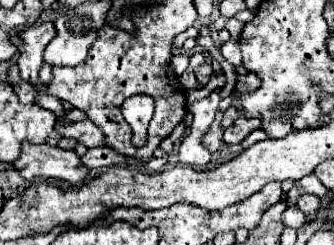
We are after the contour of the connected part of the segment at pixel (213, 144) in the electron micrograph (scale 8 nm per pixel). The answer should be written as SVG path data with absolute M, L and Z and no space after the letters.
M217 110L217 114L215 114L215 122L211 124L209 132L207 132L207 134L205 134L205 138L203 138L203 146L205 146L209 152L217 152L217 150L221 150L221 148L225 148L225 146L227 146L227 144L223 142L221 118L223 118L223 112L219 112L219 110Z

